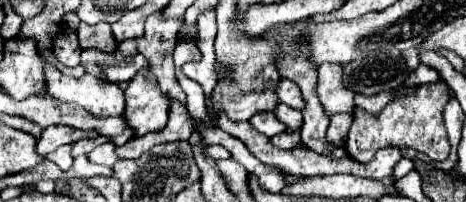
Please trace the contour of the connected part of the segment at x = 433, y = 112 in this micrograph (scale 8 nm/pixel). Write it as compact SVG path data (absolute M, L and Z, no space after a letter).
M441 80L437 84L419 86L415 94L389 102L379 114L369 114L363 108L353 110L353 124L349 128L345 150L357 162L371 162L377 150L387 146L413 148L427 154L433 160L445 160L449 156L449 142L443 128L443 108L449 102L447 84Z

